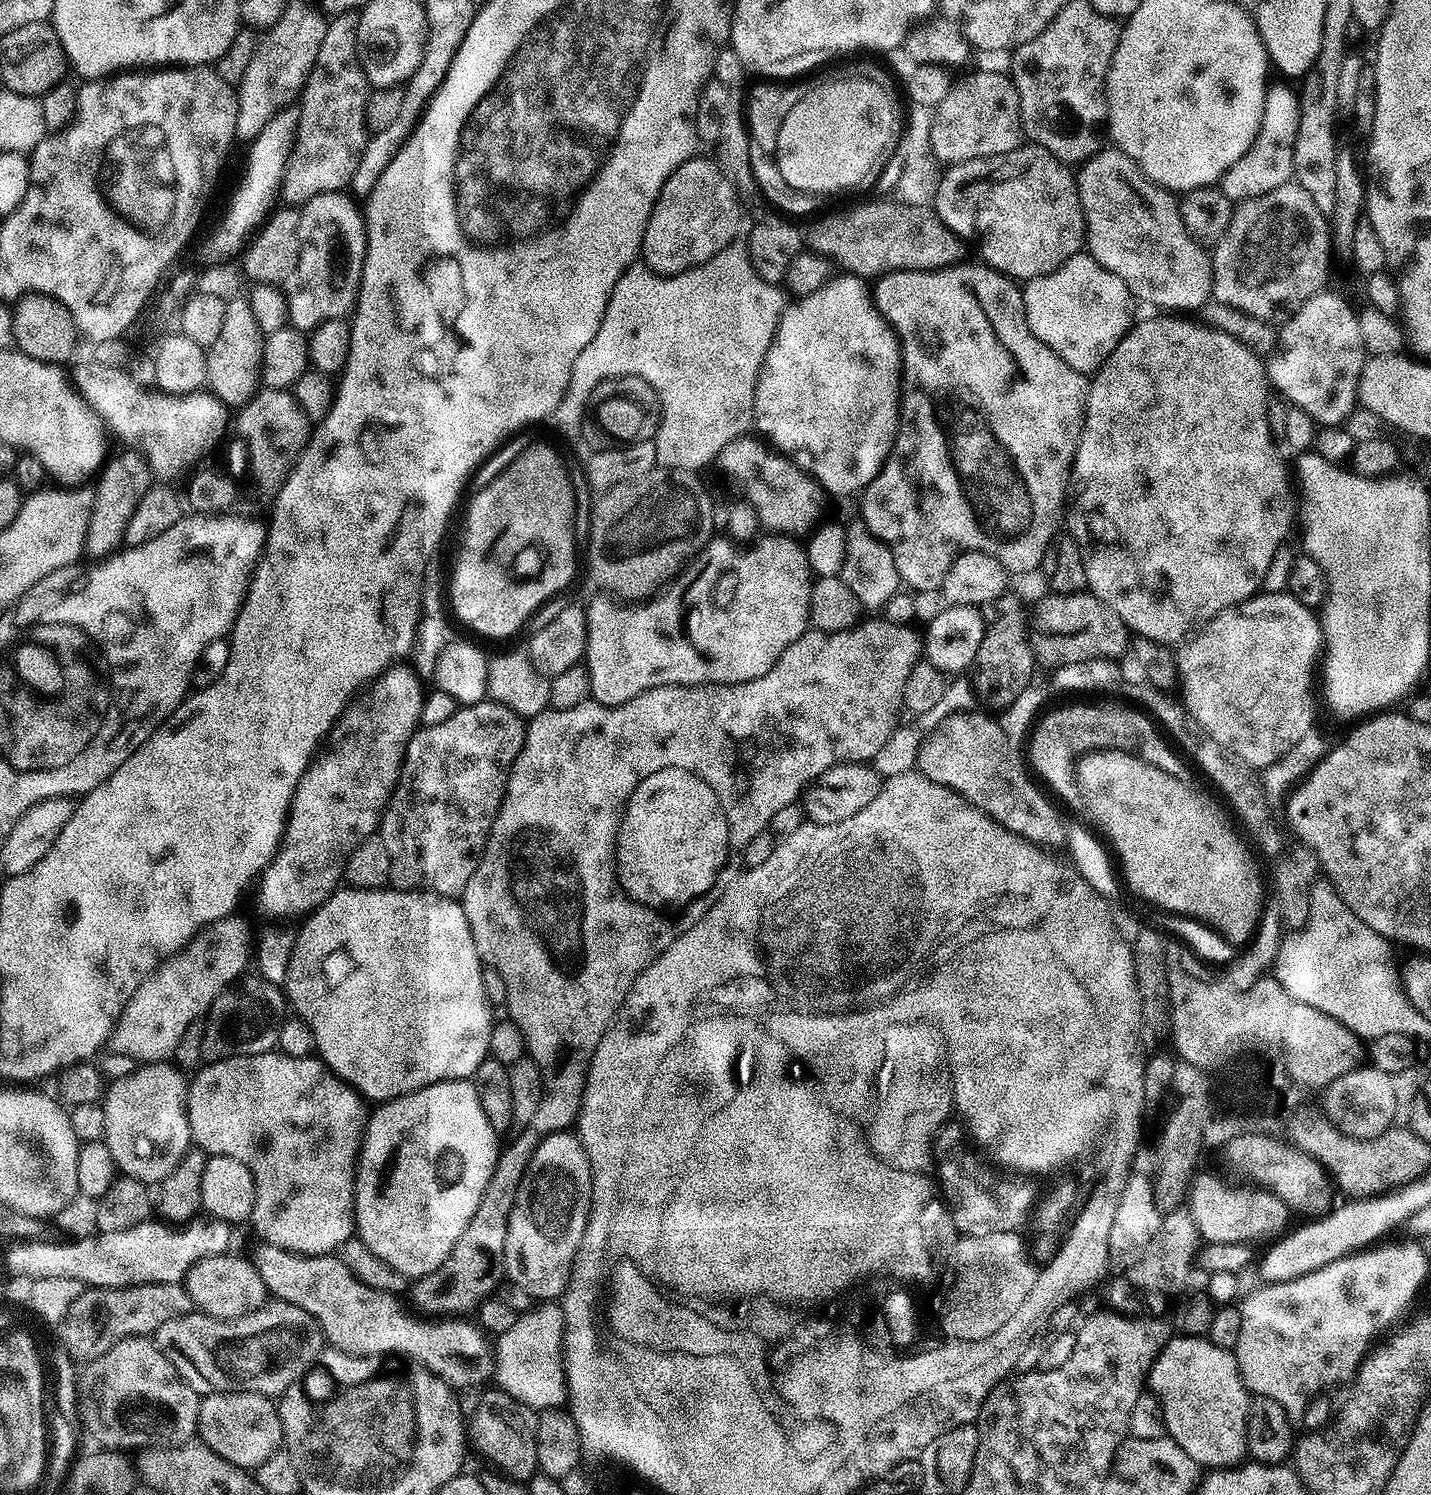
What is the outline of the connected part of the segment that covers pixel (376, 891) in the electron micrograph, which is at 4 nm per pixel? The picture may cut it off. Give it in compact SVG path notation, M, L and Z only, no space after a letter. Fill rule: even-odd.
M341 886L324 904L303 921L296 942L292 942L288 956L288 973L284 976L283 988L291 1011L310 1026L315 1036L316 1052L336 1076L341 1076L367 1101L393 1100L402 1094L422 1090L431 1084L447 1080L466 1080L475 1077L478 1066L489 1059L488 1047L494 1023L493 1005L486 998L486 986L482 986L485 965L474 946L474 934L470 934L470 922L466 922L463 903L451 896L439 896L437 892L406 892L382 888L354 888Z

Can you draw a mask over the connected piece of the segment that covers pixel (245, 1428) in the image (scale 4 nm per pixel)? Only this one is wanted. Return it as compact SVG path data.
M217 1392L205 1395L200 1402L199 1439L214 1454L226 1458L234 1466L245 1470L260 1468L284 1444L284 1427L277 1405L262 1394L253 1392Z

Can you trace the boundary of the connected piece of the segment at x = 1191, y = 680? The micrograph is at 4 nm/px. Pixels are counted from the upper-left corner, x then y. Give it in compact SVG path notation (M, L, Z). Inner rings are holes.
M1287 590L1283 592L1261 591L1252 597L1251 600L1244 601L1234 608L1222 610L1219 614L1203 625L1195 634L1189 635L1187 639L1179 645L1176 659L1176 669L1178 675L1178 689L1184 694L1182 698L1183 709L1189 716L1199 724L1202 731L1207 733L1214 742L1229 752L1235 759L1241 760L1253 770L1263 770L1274 762L1278 762L1286 753L1291 750L1303 736L1314 727L1312 720L1312 666L1317 665L1322 654L1322 637L1320 635L1320 621L1317 613L1313 609L1302 606L1298 598L1294 598Z

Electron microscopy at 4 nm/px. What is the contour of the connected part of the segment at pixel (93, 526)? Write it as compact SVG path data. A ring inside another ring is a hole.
M124 450L121 456L107 463L99 475L100 485L94 488L92 517L88 527L87 547L97 552L97 557L104 558L115 553L125 543L128 534L128 523L134 518L142 496L154 483L154 473L147 460L135 450Z

